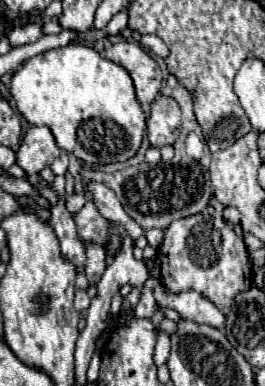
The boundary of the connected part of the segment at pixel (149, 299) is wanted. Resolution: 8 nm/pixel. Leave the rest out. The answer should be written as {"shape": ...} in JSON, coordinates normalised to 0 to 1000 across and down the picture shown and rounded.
{"shape":[[[562,718],[547,728],[547,738],[532,744],[532,769],[525,769],[525,785],[502,795],[502,816],[517,826],[570,826],[577,811],[585,811],[585,769],[577,769],[577,749],[592,738],[592,723],[585,718]]]}

